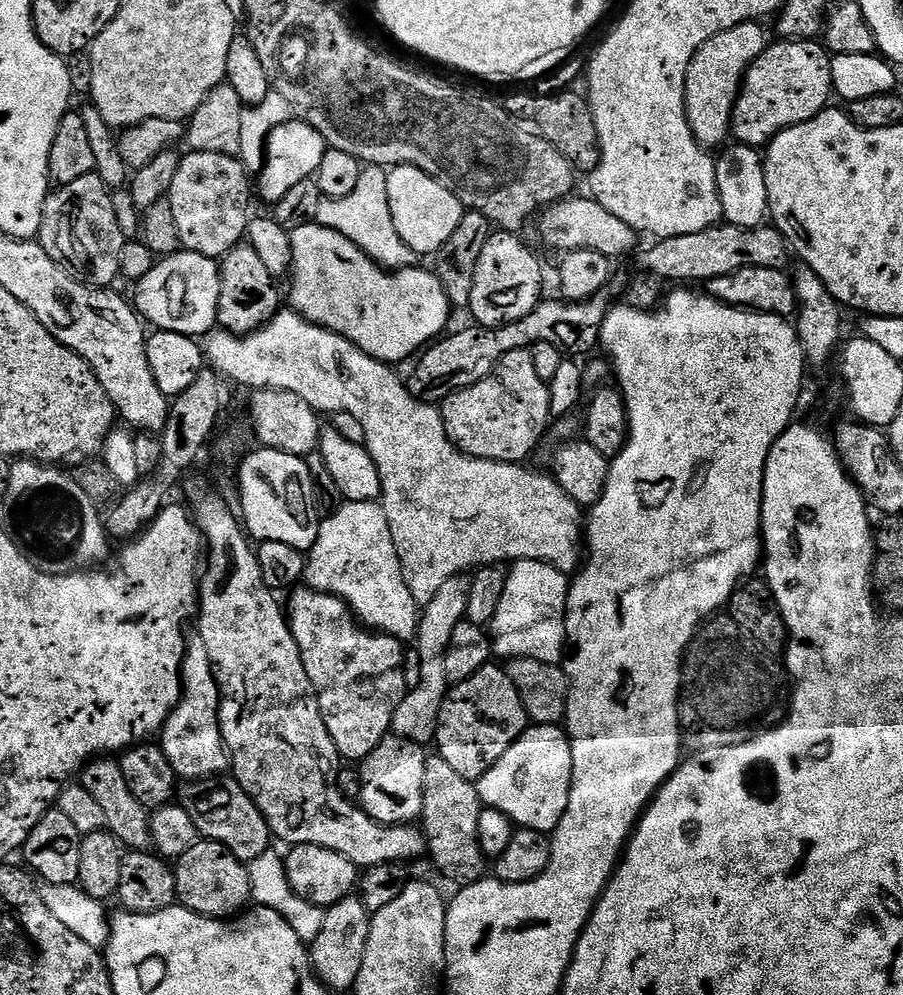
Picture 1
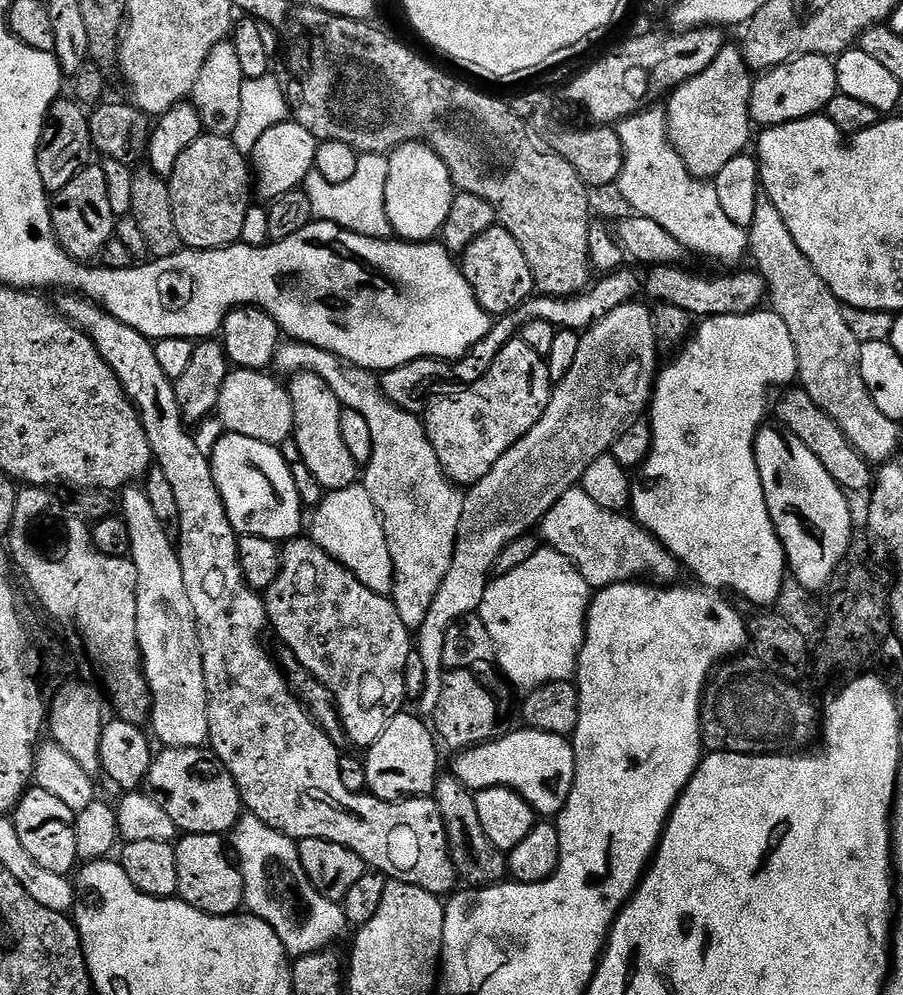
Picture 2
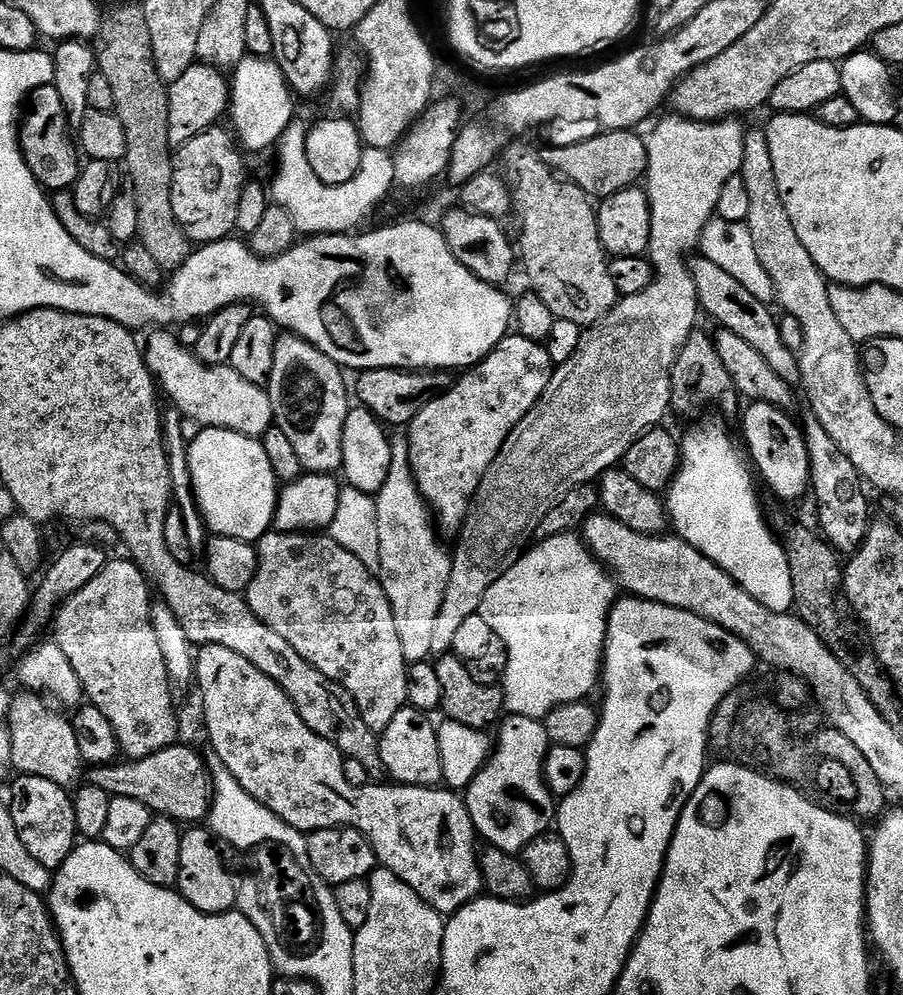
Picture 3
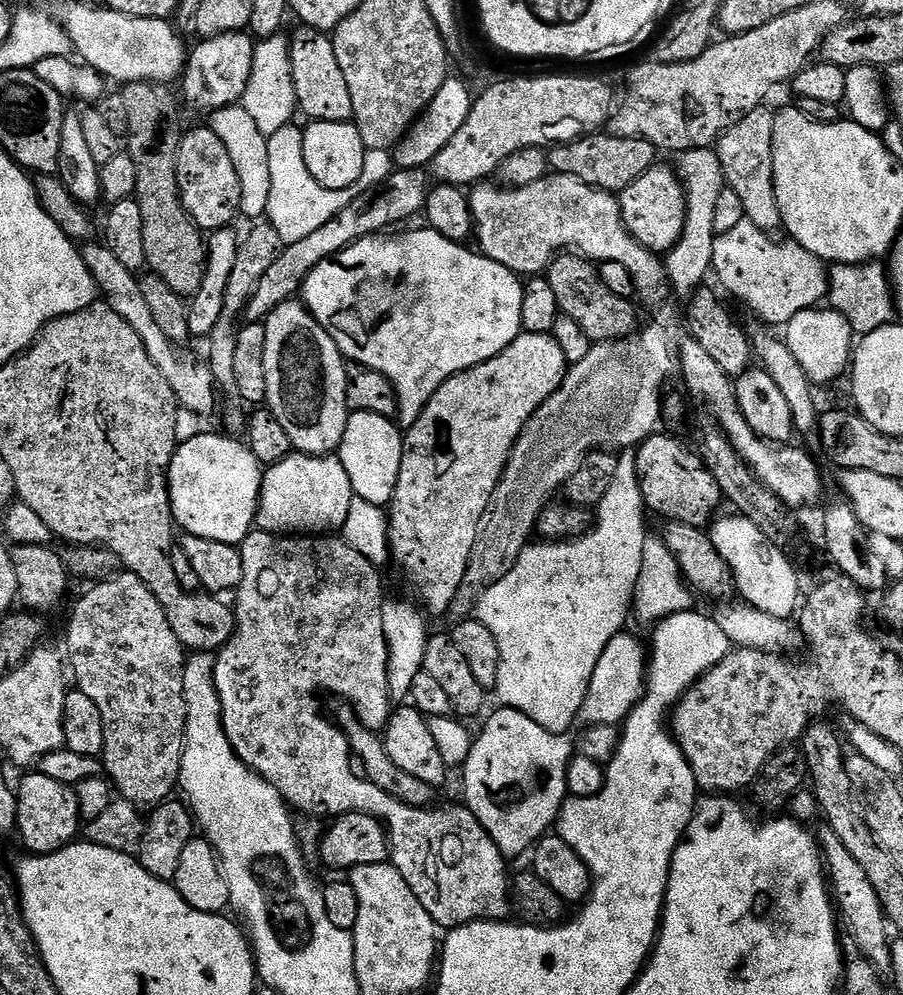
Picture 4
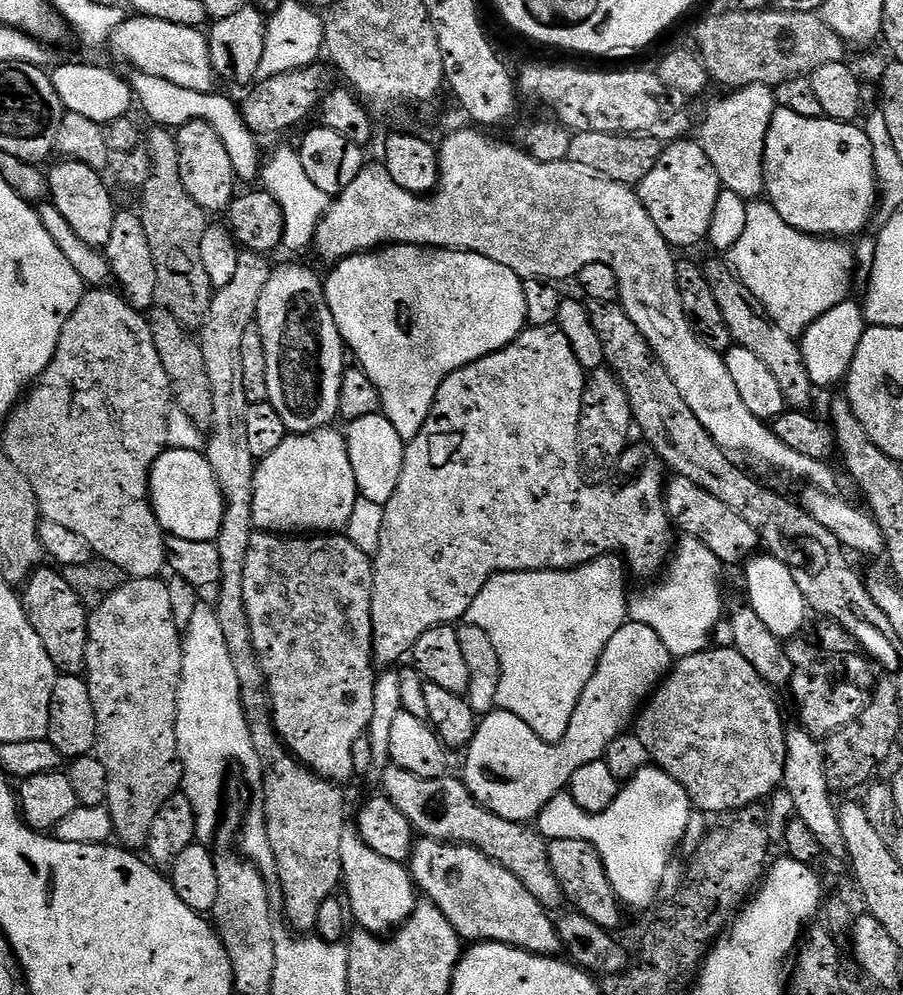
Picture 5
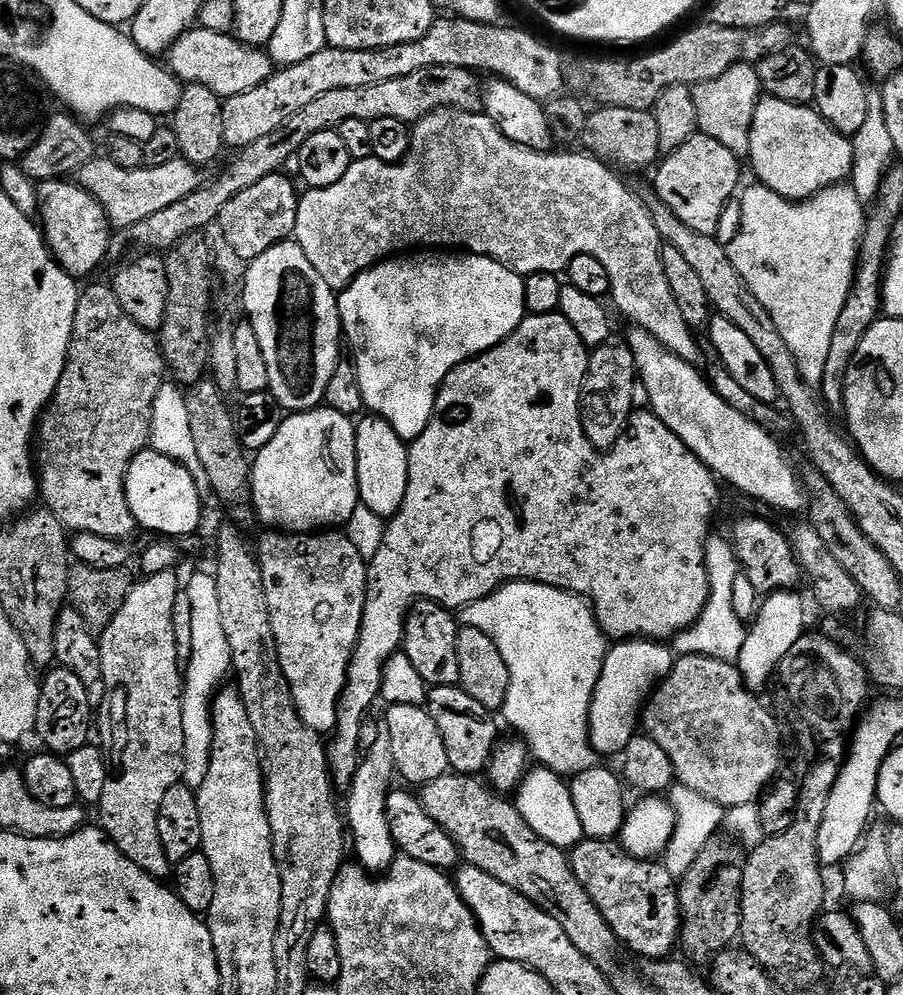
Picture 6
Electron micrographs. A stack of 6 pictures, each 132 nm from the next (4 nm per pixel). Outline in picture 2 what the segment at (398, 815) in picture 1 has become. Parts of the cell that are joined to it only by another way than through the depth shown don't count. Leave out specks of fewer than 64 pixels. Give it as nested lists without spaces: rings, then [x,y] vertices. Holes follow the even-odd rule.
[[[407,714],[395,716],[386,726],[386,730],[382,730],[380,737],[367,749],[368,757],[363,757],[364,782],[367,791],[379,800],[393,802],[411,800],[414,796],[428,796],[435,793],[438,773],[441,771],[441,769],[439,770],[440,756],[436,753],[436,744],[438,745],[437,737],[429,725],[427,728],[422,721],[414,716],[407,716]]]

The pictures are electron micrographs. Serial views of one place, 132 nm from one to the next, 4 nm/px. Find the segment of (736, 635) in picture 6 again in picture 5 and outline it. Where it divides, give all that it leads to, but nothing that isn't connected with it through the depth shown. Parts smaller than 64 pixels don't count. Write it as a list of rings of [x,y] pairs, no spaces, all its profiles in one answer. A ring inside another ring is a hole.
[[[679,535],[661,580],[629,599],[629,621],[650,626],[662,638],[673,659],[704,651],[724,616],[720,586],[722,571],[724,565],[708,546],[693,535]]]

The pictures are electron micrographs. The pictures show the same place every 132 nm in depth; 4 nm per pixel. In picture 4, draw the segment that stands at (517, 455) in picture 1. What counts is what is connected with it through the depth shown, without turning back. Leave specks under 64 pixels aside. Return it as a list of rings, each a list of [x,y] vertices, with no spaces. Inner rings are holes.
[[[524,332],[494,358],[442,382],[418,422],[407,429],[397,488],[388,512],[388,547],[394,564],[396,560],[405,578],[412,583],[415,599],[429,613],[432,611],[436,616],[451,613],[454,594],[458,594],[458,586],[462,586],[462,578],[466,578],[480,523],[492,502],[514,442],[531,416],[562,386],[569,367],[562,346],[558,346],[551,334]]]

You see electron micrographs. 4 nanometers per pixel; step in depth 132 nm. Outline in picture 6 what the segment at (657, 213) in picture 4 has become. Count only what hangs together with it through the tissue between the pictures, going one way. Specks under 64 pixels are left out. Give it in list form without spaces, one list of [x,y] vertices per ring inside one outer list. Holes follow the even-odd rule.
[[[697,134],[690,138],[690,142],[682,142],[678,150],[667,153],[659,161],[655,169],[654,195],[666,206],[670,206],[670,210],[674,210],[674,214],[678,214],[678,218],[690,226],[690,230],[715,236],[723,210],[741,191],[740,164],[741,157],[726,150],[722,142],[714,142],[714,138]]]

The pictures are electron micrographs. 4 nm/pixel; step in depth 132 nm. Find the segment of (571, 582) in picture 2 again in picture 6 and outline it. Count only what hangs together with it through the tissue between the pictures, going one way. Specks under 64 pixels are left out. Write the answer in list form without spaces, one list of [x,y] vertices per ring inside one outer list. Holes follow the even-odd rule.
[[[514,580],[510,584],[503,584],[494,594],[459,609],[458,620],[465,628],[482,630],[482,634],[489,636],[494,642],[494,646],[498,646],[498,654],[502,654],[503,660],[506,661],[506,666],[510,670],[510,690],[506,690],[502,720],[504,716],[505,722],[516,731],[513,733],[528,745],[531,759],[537,765],[549,768],[550,771],[556,772],[565,778],[576,776],[582,770],[597,767],[598,753],[592,748],[592,744],[588,740],[588,715],[592,705],[592,695],[598,686],[598,678],[602,674],[604,657],[608,655],[609,645],[606,643],[604,631],[596,624],[596,613],[592,605],[583,596],[577,596],[574,592],[567,592],[561,588],[546,586],[545,584],[536,584],[532,580]]]

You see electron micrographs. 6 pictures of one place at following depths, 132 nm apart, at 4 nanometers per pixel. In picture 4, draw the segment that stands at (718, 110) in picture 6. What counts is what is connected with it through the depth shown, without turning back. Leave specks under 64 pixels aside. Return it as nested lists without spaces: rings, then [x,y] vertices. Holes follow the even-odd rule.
[[[768,106],[750,110],[742,122],[726,130],[715,145],[714,151],[720,156],[727,187],[734,190],[742,200],[744,219],[754,222],[763,232],[775,233],[781,227],[778,198],[774,194],[774,112]]]

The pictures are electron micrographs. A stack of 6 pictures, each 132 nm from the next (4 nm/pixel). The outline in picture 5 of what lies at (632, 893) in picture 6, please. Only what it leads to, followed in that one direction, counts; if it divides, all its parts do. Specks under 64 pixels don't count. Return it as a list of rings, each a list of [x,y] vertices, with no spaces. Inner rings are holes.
[[[558,838],[547,841],[550,866],[554,876],[564,891],[564,899],[575,911],[580,912],[590,922],[598,922],[598,926],[616,930],[620,924],[622,905],[617,900],[610,886],[610,878],[606,874],[604,860],[598,850],[590,842],[582,842],[578,838]]]

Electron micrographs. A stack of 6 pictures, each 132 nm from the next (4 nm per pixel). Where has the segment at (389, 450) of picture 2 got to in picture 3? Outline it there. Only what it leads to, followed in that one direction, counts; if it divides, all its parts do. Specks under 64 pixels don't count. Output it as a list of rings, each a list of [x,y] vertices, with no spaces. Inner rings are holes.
[[[400,434],[393,435],[391,445],[389,476],[380,492],[375,494],[380,542],[378,575],[394,610],[394,626],[398,626],[402,654],[409,665],[422,664],[432,656],[430,646],[434,635],[434,618],[438,618],[442,598],[446,598],[453,553],[444,549],[440,541],[441,533],[434,523],[428,503],[418,490],[408,457],[407,439]]]

